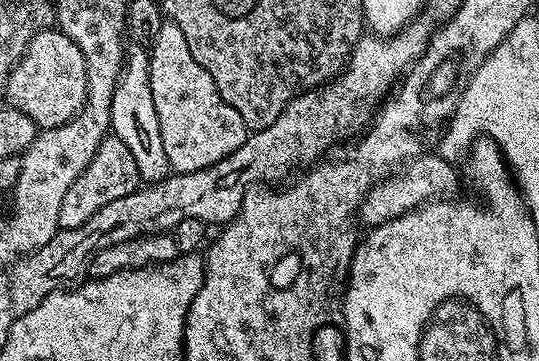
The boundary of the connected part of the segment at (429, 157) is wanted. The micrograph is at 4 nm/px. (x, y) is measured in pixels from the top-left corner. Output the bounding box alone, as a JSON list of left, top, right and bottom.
[358,151,461,227]

